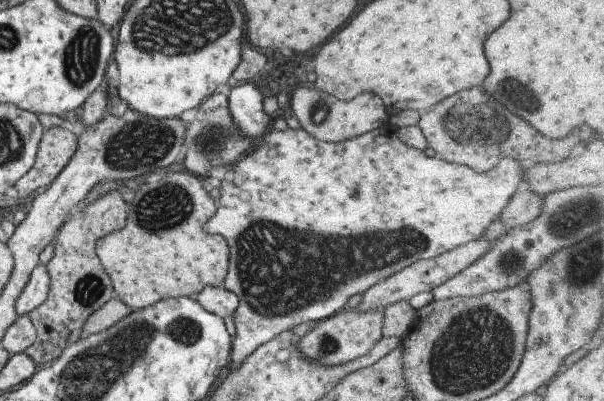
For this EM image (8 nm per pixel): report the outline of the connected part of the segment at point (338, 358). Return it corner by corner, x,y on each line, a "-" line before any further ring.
342,309
334,316
316,323
316,327
308,331
304,337
300,338
296,347
298,353
308,359
314,361
322,367
334,367
334,365
342,365
348,363
362,355
365,355
382,337
381,328
383,321
383,313
366,311
360,312
356,310

